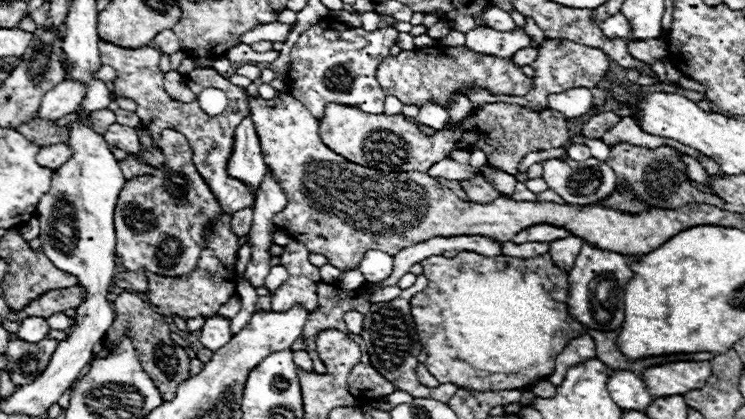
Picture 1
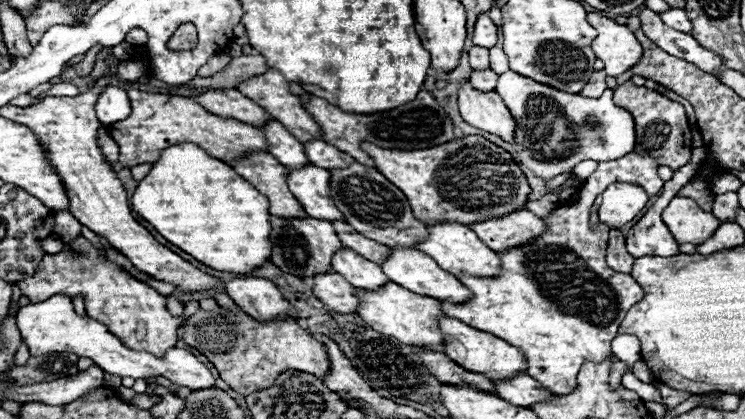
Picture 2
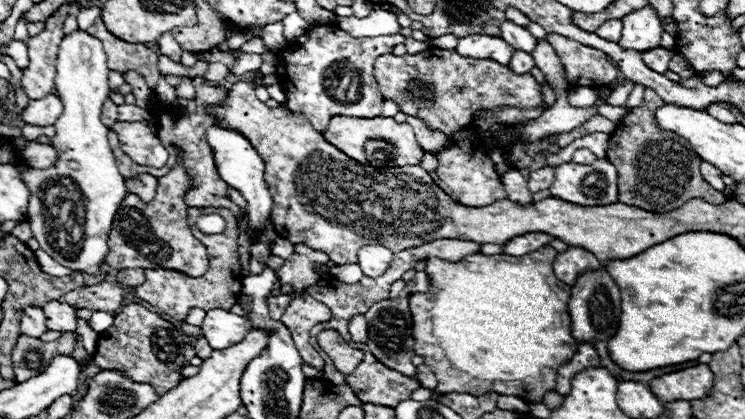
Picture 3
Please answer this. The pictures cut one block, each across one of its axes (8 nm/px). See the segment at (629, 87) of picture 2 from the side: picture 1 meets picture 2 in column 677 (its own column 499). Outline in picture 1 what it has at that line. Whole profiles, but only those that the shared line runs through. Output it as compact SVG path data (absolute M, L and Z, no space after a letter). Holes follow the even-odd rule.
M496 102L496 104L484 104L482 108L474 108L472 114L468 114L464 120L460 122L450 122L450 128L446 130L436 130L432 136L424 136L422 130L418 128L418 124L412 124L404 114L394 114L394 116L386 116L386 114L366 114L360 108L352 108L346 104L326 104L324 110L324 118L320 120L320 140L324 144L328 144L328 148L332 148L332 152L344 156L346 160L366 166L366 168L376 168L382 172L410 172L410 170L418 170L418 172L428 172L432 168L432 164L450 158L452 150L484 150L488 164L492 168L504 170L508 174L516 174L516 166L518 162L528 154L528 152L536 152L536 150L550 150L550 148L558 148L564 146L570 140L570 132L568 132L568 122L564 116L560 116L560 112L552 112L552 110L530 110L518 104L504 104L504 102Z

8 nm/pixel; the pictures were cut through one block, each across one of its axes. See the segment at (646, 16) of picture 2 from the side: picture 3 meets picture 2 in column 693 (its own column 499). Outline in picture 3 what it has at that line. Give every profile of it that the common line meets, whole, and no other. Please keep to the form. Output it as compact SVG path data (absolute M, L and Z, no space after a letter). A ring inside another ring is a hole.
M470 34L470 36L460 38L456 52L460 52L462 56L468 56L468 58L492 58L492 60L498 60L500 64L508 66L510 58L514 54L514 48L498 36Z

